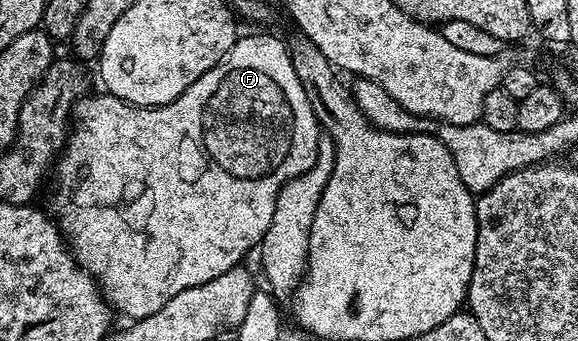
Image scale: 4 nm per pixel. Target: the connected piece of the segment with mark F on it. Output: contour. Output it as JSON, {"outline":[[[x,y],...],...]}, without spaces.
{"outline":[[[264,32],[258,33],[257,36],[241,35],[236,45],[213,68],[206,70],[206,74],[202,74],[198,82],[191,84],[180,97],[169,104],[157,108],[143,108],[117,96],[92,95],[81,96],[72,110],[70,131],[66,136],[64,150],[54,165],[56,189],[52,192],[51,211],[72,257],[100,285],[100,293],[104,295],[109,308],[119,315],[121,312],[122,315],[128,316],[129,321],[158,314],[158,310],[162,310],[162,306],[166,306],[166,302],[170,302],[174,294],[182,294],[182,290],[190,290],[190,286],[202,286],[202,282],[210,282],[210,278],[218,278],[226,274],[226,270],[237,267],[243,261],[240,259],[251,248],[253,251],[266,234],[274,218],[274,206],[278,202],[282,186],[310,170],[318,154],[322,129],[306,98],[306,90],[302,90],[302,82],[298,82],[298,74],[294,74],[289,45],[283,44],[276,36],[267,36]]]}

